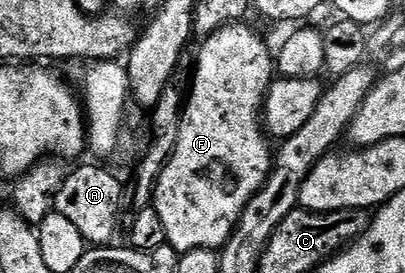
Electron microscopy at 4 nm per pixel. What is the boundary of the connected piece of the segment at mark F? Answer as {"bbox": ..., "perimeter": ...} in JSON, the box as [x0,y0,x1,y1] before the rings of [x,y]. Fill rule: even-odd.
{"bbox":[151,22,275,254],"perimeter":[[[245,22],[228,24],[222,28],[217,28],[211,35],[204,37],[200,41],[201,49],[197,52],[197,69],[194,70],[193,76],[191,72],[191,83],[187,88],[187,99],[181,114],[177,145],[173,152],[170,153],[168,162],[165,163],[157,178],[157,186],[153,189],[153,203],[151,207],[157,211],[159,218],[163,221],[166,241],[179,254],[190,252],[196,248],[211,248],[214,250],[224,248],[225,243],[229,240],[229,235],[236,228],[237,220],[240,218],[242,210],[247,206],[247,202],[251,202],[251,198],[264,186],[265,180],[269,176],[271,148],[269,152],[268,142],[270,143],[270,141],[263,131],[263,109],[265,106],[265,95],[269,93],[269,85],[275,79],[275,56],[271,48],[269,52],[268,46],[261,41],[260,34],[252,32],[247,25],[248,23]]]}

